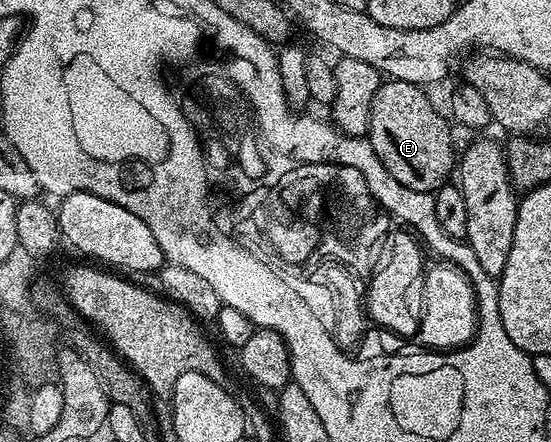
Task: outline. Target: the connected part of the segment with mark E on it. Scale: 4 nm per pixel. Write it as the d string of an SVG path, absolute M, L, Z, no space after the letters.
M384 79L380 83L376 97L373 98L373 110L369 114L369 130L366 139L371 141L373 154L381 158L381 166L401 182L401 186L409 186L409 190L430 192L434 194L442 184L448 183L450 174L457 164L457 148L451 141L451 128L448 117L435 109L435 104L426 96L424 89L418 84Z

